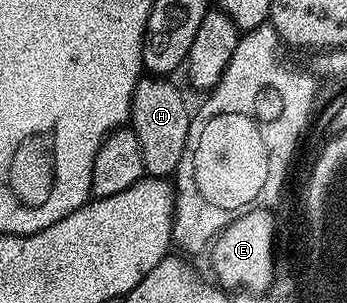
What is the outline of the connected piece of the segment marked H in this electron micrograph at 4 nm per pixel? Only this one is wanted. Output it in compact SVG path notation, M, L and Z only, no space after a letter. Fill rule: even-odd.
M144 74L137 79L132 95L132 110L130 113L130 127L133 134L138 138L138 146L142 146L142 162L144 171L150 176L159 176L168 178L176 171L179 166L184 152L189 151L188 145L188 116L190 120L190 108L184 101L184 96L175 88L174 85L168 84L167 79L157 78L151 74Z

